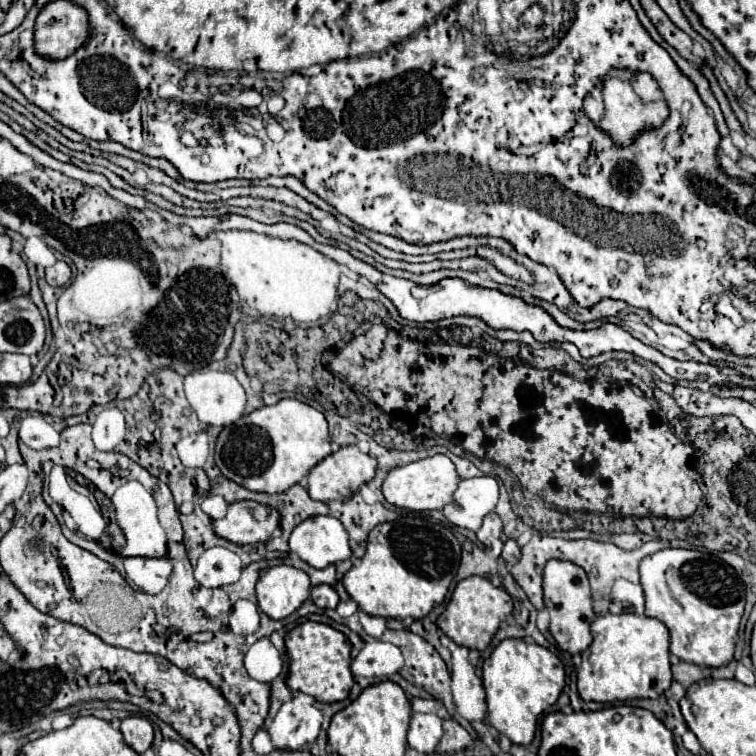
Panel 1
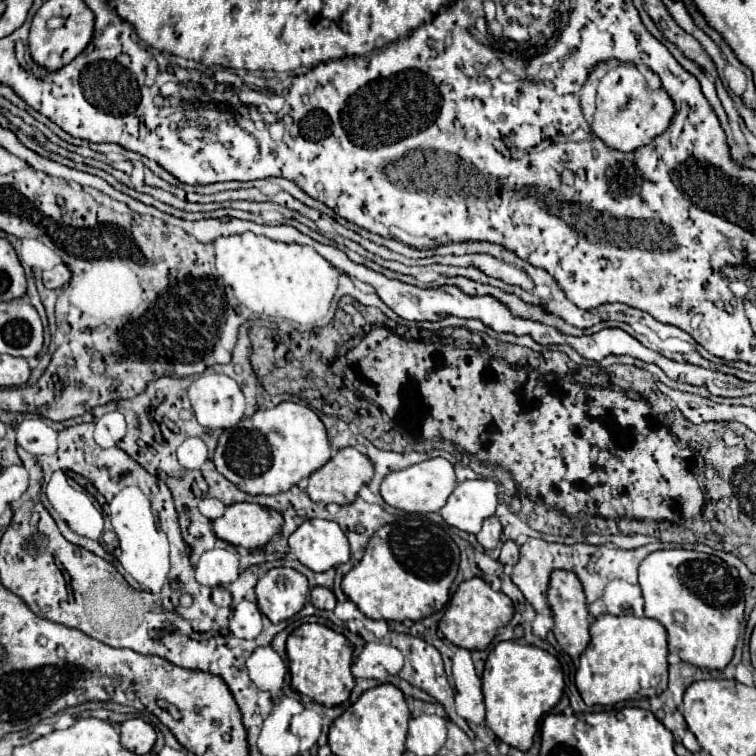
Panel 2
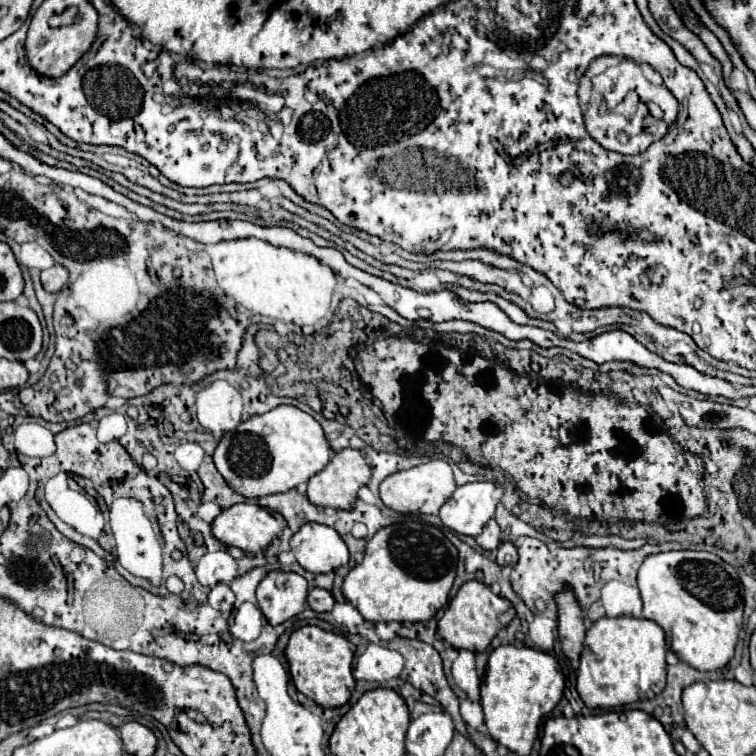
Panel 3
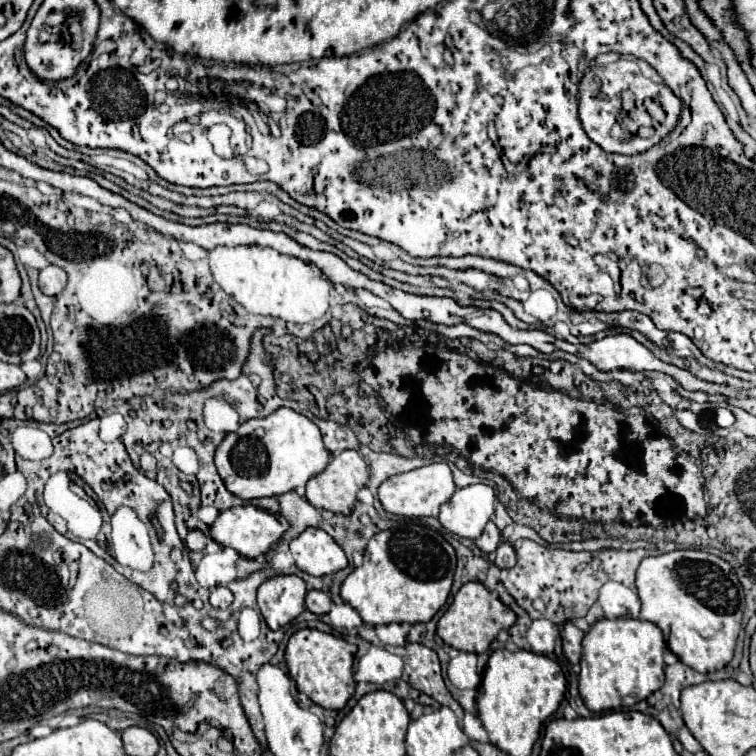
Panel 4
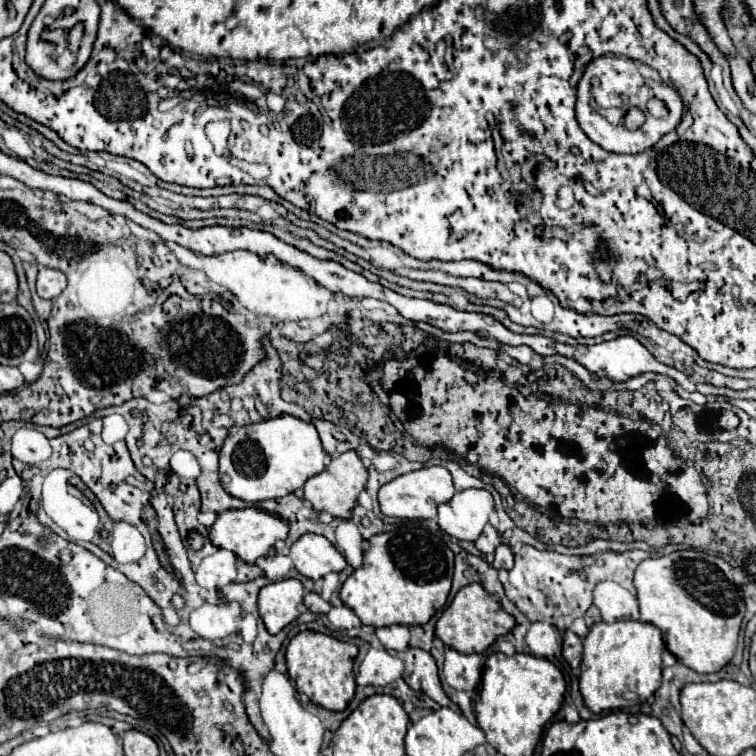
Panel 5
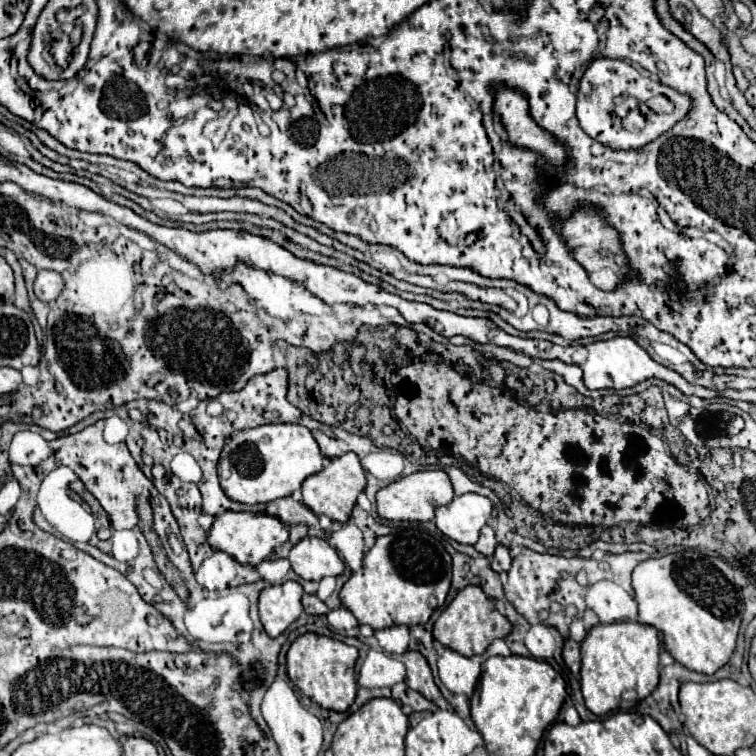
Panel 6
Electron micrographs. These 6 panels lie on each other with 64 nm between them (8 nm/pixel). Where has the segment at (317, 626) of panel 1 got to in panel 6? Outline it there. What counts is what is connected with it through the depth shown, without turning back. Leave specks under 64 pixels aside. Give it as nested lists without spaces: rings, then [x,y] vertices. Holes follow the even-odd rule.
[[[306,632],[292,642],[286,654],[288,678],[302,694],[306,694],[318,706],[334,712],[346,712],[348,706],[354,702],[358,690],[356,674],[354,674],[356,658],[358,658],[358,650],[354,646],[348,646],[328,636]]]

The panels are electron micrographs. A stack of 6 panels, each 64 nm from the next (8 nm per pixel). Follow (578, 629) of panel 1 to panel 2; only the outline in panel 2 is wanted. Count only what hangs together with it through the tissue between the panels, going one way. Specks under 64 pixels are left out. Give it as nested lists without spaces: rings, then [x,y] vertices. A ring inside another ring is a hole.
[[[554,570],[550,574],[550,586],[548,586],[548,604],[552,608],[552,618],[554,618],[554,636],[560,644],[560,648],[570,654],[572,658],[580,656],[586,646],[590,644],[590,612],[586,604],[586,594],[582,588],[582,582],[578,580],[576,572],[570,570]]]

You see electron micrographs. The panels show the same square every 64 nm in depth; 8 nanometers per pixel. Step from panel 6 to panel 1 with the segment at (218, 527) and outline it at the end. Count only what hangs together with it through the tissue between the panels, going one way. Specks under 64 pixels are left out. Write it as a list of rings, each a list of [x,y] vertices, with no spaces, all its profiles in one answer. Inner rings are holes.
[[[252,500],[234,502],[230,504],[224,518],[214,520],[214,532],[220,538],[226,538],[240,546],[260,544],[266,542],[278,528],[278,520],[278,512],[266,504]]]

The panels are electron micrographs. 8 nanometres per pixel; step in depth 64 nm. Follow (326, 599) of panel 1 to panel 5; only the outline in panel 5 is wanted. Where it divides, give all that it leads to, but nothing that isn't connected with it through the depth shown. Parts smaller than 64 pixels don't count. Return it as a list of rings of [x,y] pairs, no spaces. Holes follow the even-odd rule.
[[[308,592],[306,596],[304,596],[304,604],[306,604],[306,608],[310,610],[310,612],[314,612],[314,614],[326,614],[332,606],[330,606],[330,602],[326,602],[320,594],[316,594],[316,592]]]

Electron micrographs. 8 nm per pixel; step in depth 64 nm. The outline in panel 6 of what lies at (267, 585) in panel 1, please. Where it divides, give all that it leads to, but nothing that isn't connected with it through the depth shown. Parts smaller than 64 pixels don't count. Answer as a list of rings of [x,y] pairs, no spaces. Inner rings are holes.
[[[292,580],[260,592],[260,620],[268,636],[280,636],[302,614],[302,594],[302,586]]]

